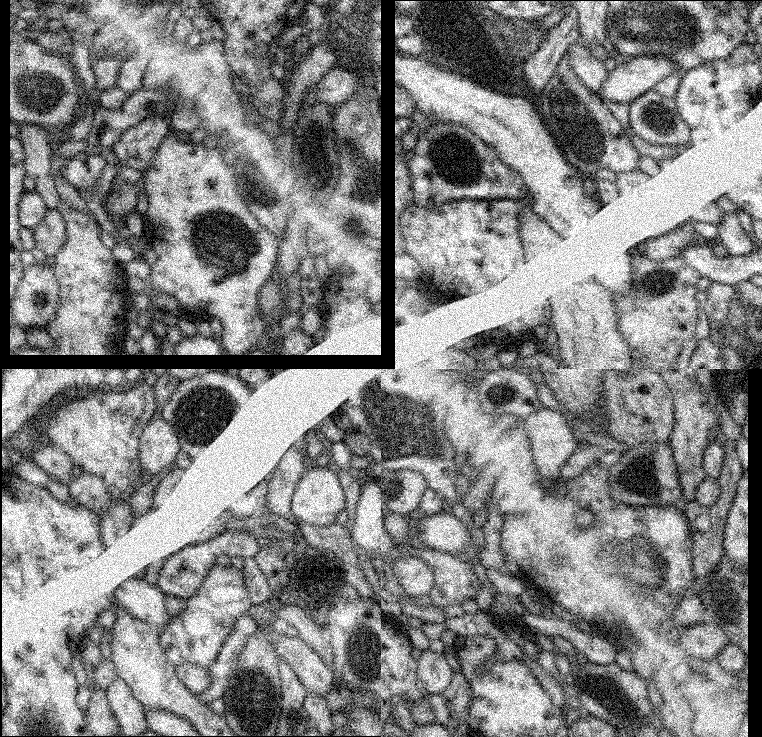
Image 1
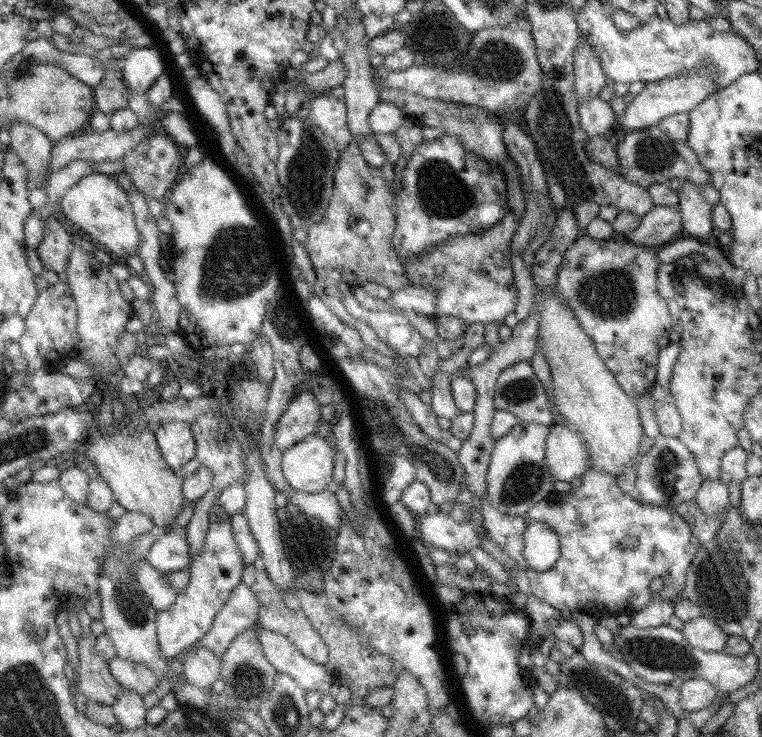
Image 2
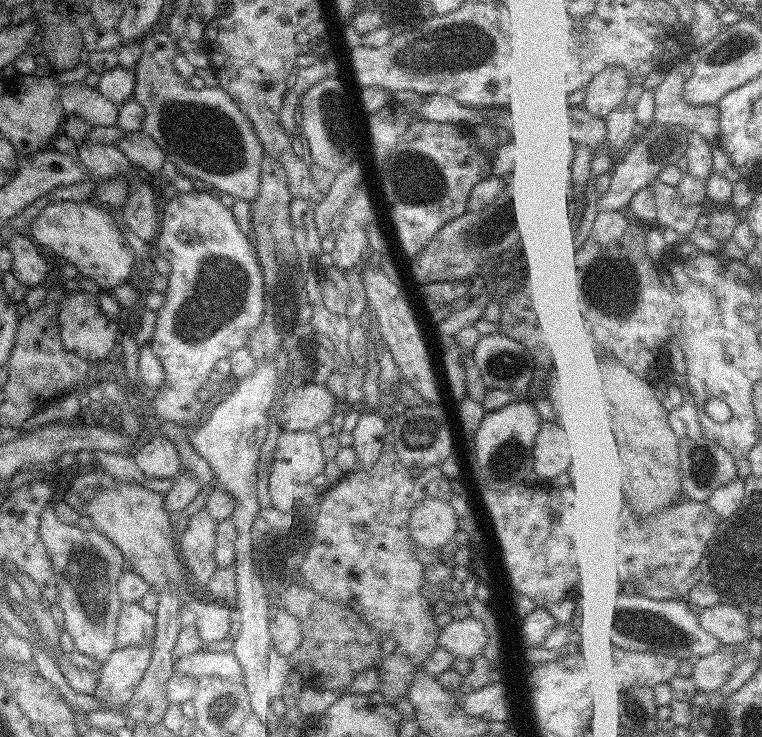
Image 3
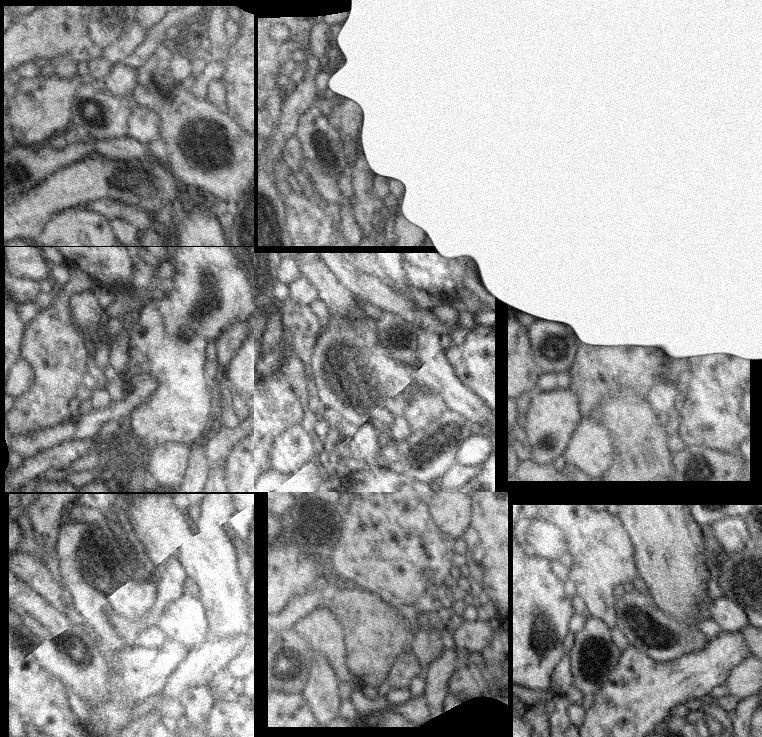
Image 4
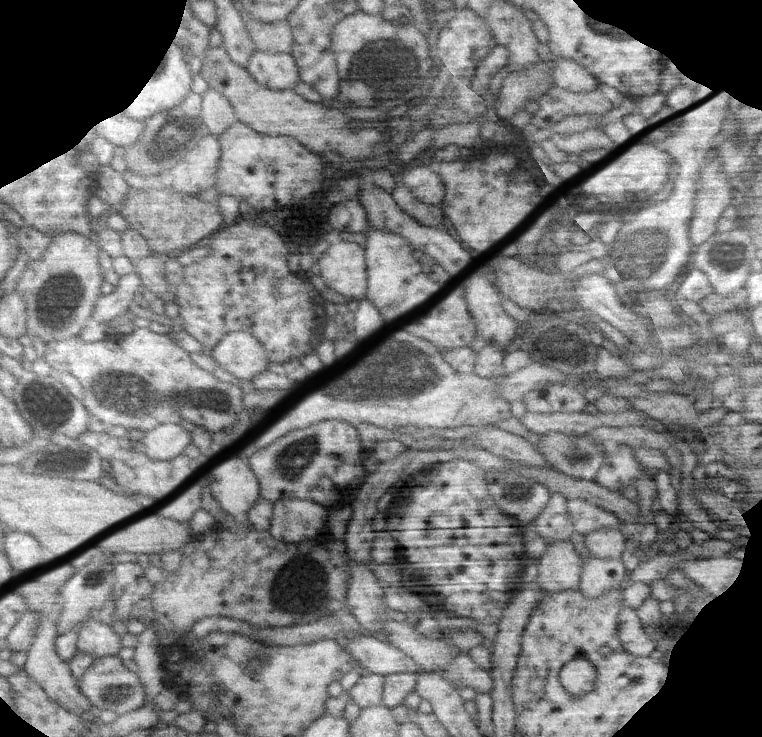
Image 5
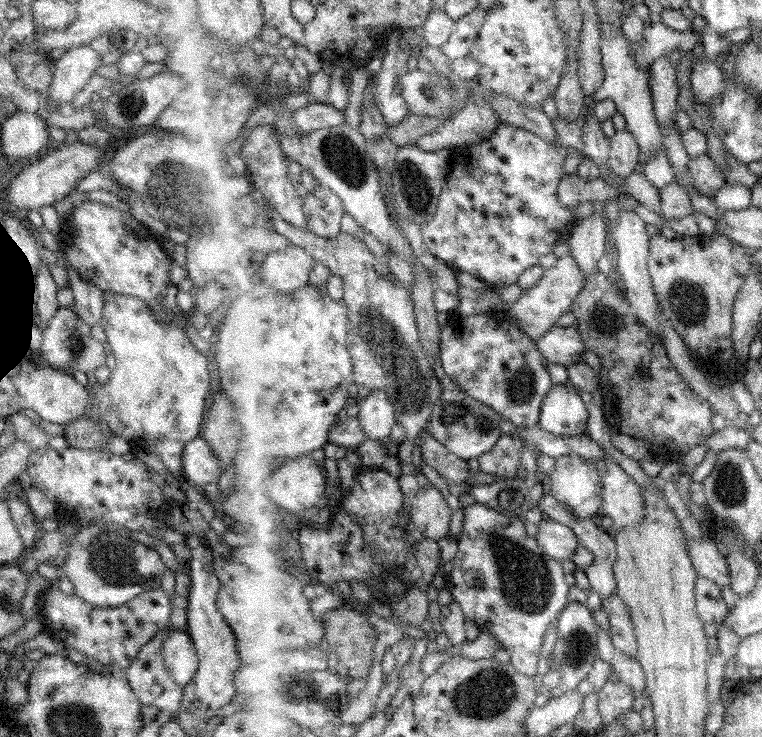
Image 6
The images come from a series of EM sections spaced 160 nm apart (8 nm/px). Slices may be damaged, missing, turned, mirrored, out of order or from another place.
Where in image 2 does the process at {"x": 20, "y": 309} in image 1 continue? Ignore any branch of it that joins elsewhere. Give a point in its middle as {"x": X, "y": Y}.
{"x": 52, "y": 338}

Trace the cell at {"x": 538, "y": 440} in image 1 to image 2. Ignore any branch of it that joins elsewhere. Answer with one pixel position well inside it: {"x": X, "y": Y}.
{"x": 566, "y": 456}

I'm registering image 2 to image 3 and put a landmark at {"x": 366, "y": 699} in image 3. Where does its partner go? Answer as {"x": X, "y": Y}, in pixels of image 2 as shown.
{"x": 388, "y": 708}

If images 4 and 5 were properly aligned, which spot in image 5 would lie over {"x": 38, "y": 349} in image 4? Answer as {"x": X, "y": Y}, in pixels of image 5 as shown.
{"x": 581, "y": 96}

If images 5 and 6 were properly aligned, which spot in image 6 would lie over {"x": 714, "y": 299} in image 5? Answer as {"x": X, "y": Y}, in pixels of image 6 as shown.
{"x": 164, "y": 96}

